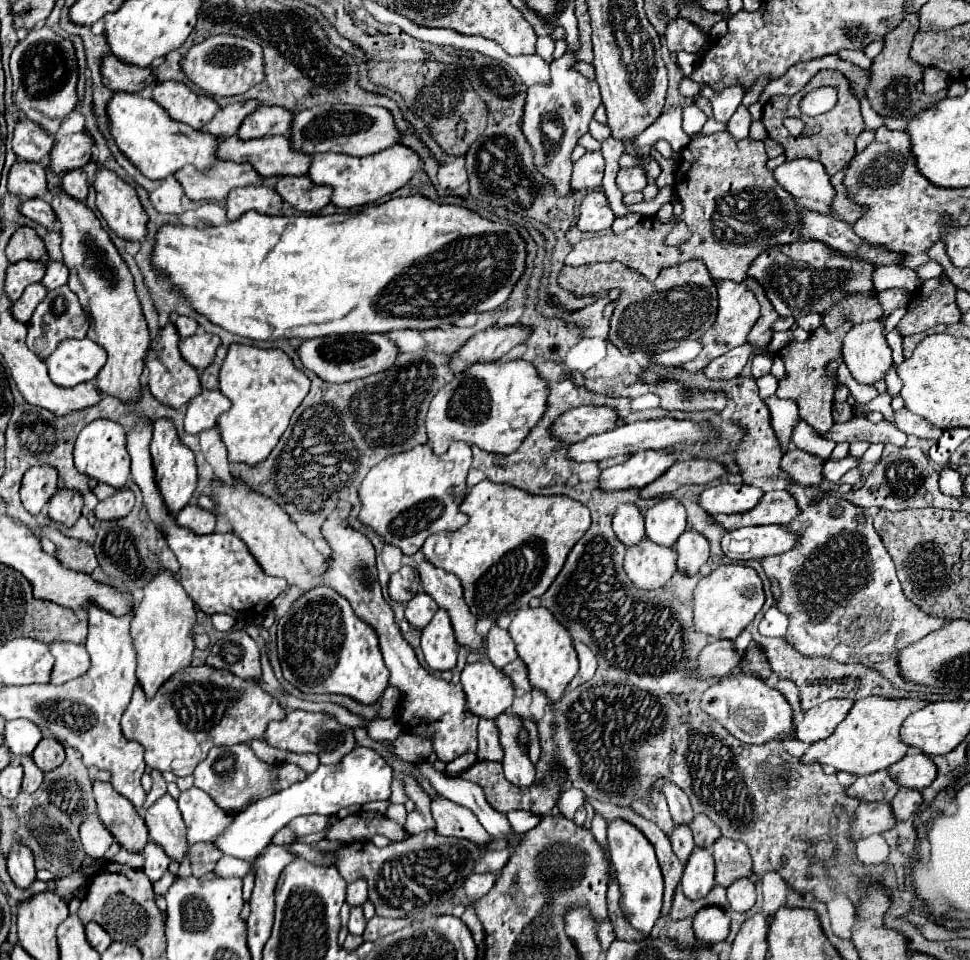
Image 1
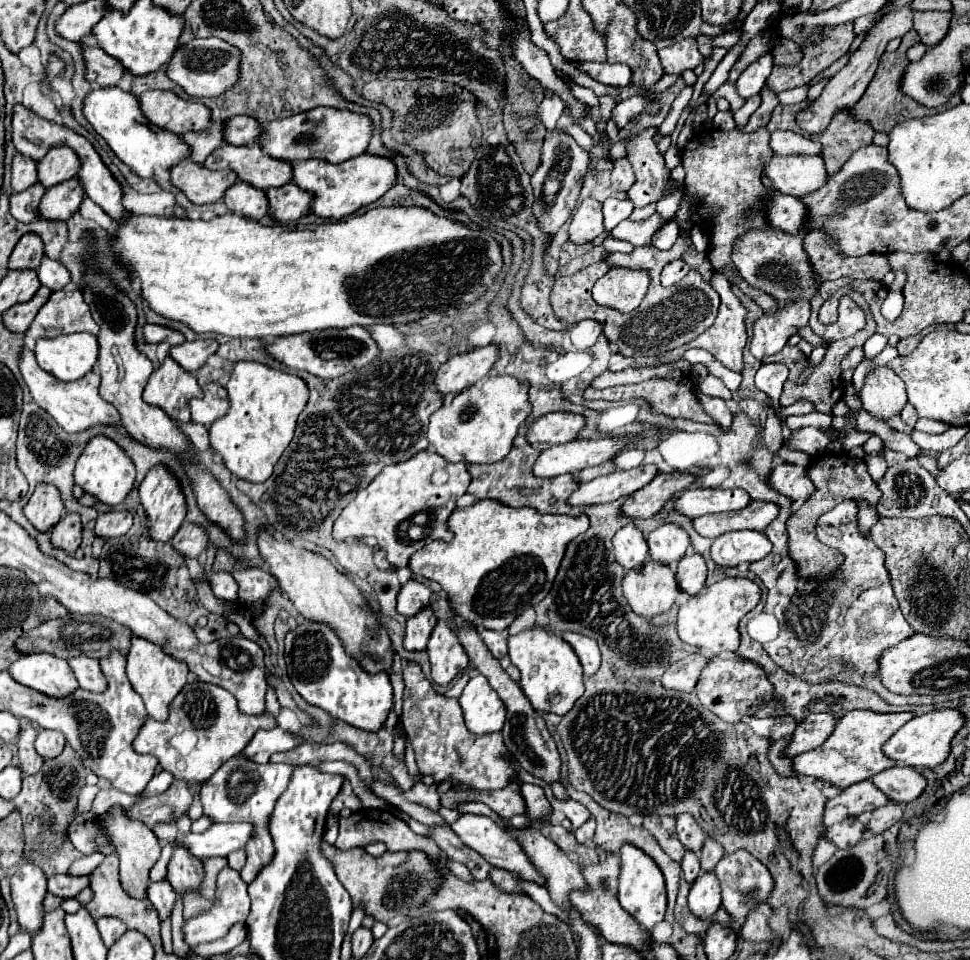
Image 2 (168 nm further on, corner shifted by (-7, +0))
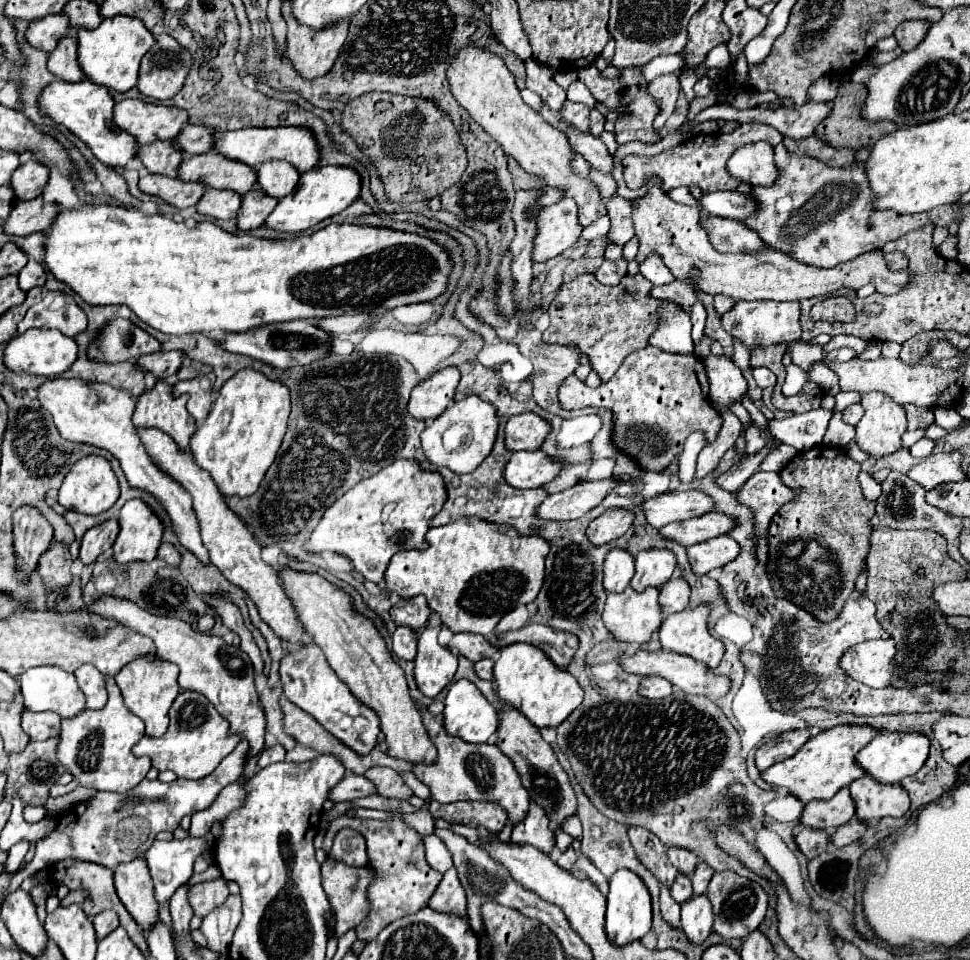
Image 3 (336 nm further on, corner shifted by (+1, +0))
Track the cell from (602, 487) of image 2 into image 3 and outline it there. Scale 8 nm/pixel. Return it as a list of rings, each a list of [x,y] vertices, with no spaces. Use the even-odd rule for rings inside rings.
[[[606,478],[594,482],[578,482],[576,486],[550,494],[538,510],[540,518],[546,520],[574,520],[596,508],[612,490],[622,484],[620,478]]]

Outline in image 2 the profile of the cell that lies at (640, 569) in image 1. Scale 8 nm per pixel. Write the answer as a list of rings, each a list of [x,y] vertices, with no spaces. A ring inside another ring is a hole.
[[[648,560],[642,568],[626,572],[622,592],[638,616],[654,618],[668,612],[678,598],[676,572],[670,566],[658,566],[658,562]]]

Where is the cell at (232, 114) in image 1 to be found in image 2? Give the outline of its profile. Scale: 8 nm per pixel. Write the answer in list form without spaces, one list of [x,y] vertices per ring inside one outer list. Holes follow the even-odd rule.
[[[222,122],[210,124],[204,132],[186,132],[182,140],[190,148],[190,160],[196,164],[204,164],[206,156],[224,144],[222,138]]]

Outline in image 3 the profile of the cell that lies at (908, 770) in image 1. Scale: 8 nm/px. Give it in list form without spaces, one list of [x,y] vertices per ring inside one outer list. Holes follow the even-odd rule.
[[[866,774],[848,788],[856,802],[856,814],[864,822],[874,822],[884,816],[898,818],[910,808],[910,798],[900,784],[882,784]]]

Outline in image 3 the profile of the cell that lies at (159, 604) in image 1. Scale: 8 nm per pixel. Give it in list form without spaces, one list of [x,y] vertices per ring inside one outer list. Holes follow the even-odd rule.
[[[138,656],[116,674],[116,684],[122,690],[124,704],[128,706],[128,710],[144,720],[146,734],[148,736],[162,736],[168,728],[168,708],[180,692],[178,666],[174,666],[172,662],[160,660],[160,658]]]

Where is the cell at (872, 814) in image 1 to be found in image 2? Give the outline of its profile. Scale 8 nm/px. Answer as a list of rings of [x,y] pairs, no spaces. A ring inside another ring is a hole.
[[[846,818],[830,828],[824,830],[824,838],[828,838],[836,848],[850,848],[856,846],[864,838],[864,822],[856,818]]]

